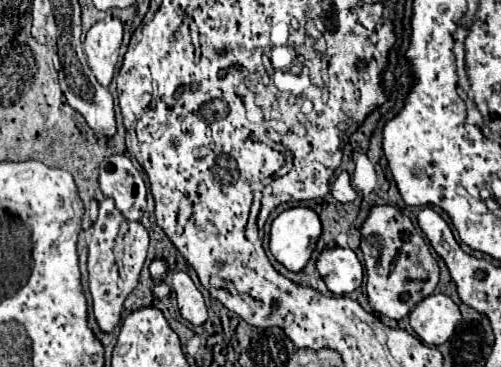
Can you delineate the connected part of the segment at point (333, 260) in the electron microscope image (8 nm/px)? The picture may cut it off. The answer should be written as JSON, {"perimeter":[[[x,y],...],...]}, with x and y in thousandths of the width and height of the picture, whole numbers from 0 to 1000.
{"perimeter":[[[653,670],[633,698],[633,741],[673,807],[721,779],[725,725],[701,676]]]}

